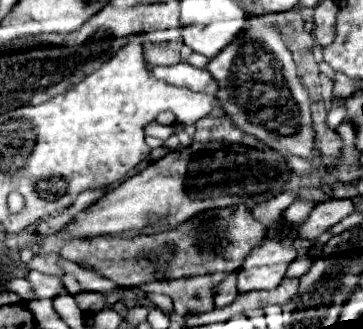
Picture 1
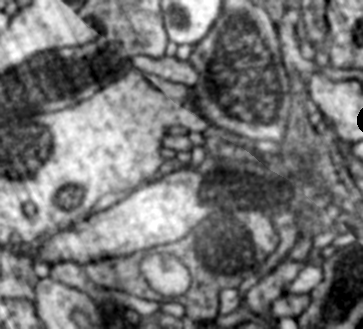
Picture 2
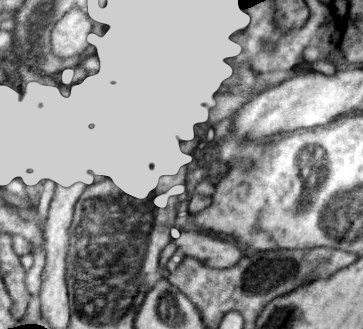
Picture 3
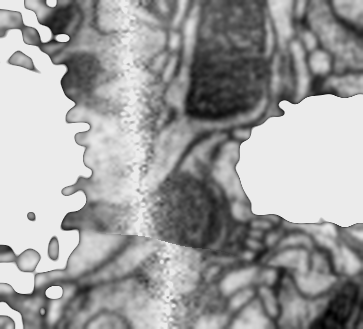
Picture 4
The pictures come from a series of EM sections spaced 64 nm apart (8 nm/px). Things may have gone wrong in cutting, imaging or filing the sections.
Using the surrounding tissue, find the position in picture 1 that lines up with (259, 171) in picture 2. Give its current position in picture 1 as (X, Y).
(246, 161)

